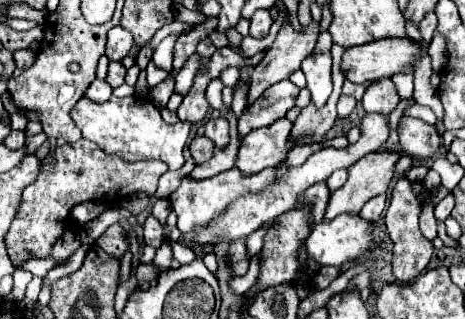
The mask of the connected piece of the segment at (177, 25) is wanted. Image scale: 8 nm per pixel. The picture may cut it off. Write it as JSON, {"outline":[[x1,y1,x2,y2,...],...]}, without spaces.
{"outline":[[173,20,171,24,163,26,163,28,161,28,161,30,155,34,150,41,150,44,153,46,153,50,155,50,165,36,169,36,169,34,187,34,187,32,191,32,193,28,195,28,193,24,187,24,187,22,181,22,181,20]]}

